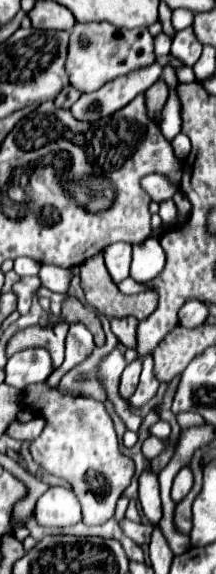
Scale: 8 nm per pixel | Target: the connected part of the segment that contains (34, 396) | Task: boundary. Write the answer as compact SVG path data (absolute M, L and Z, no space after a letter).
M33 383L21 397L23 407L45 419L43 433L29 445L29 453L47 473L71 483L83 509L83 523L101 525L115 515L115 507L135 473L131 457L119 449L113 421L99 401L71 397L47 383Z

